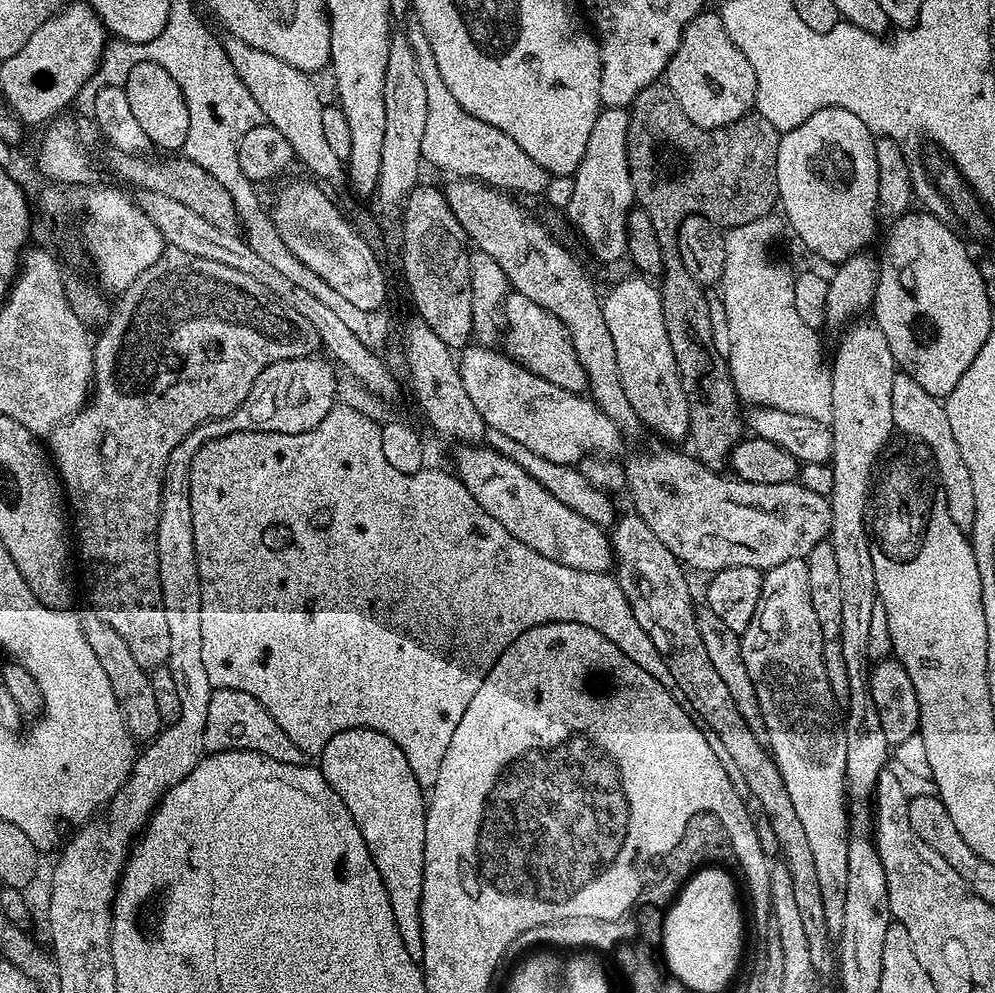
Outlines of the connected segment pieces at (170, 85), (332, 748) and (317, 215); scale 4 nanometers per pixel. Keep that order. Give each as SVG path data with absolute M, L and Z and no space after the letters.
M136 60L129 70L128 77L122 80L126 102L130 102L130 111L138 118L138 126L146 130L146 138L153 149L165 148L165 153L176 154L186 142L186 130L190 130L190 114L182 98L182 90L162 66L154 62Z
M351 728L342 730L326 742L320 751L318 767L326 782L338 794L338 798L346 806L350 818L358 826L362 838L366 842L366 850L370 850L370 858L386 886L386 894L390 898L390 910L394 910L394 922L398 926L398 934L402 934L402 946L417 962L424 959L422 946L422 918L420 903L422 902L422 874L424 873L424 851L426 850L426 792L420 787L418 778L414 778L414 770L410 770L410 762L406 762L406 754L398 750L386 734L369 728Z
M292 180L277 194L270 207L276 233L282 242L286 242L294 258L306 262L318 278L330 282L330 286L340 291L352 305L367 312L380 312L388 296L388 280L376 257L377 249L370 247L359 231L352 229L351 222L340 213L339 206L323 192L325 189L308 180Z

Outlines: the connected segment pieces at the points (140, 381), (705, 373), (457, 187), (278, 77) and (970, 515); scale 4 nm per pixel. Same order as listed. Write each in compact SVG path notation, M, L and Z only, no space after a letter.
M169 247L158 258L158 262L154 262L154 266L150 266L150 270L142 270L142 274L138 274L138 278L134 278L134 282L125 290L119 293L117 302L115 301L114 307L111 309L108 317L108 323L103 325L102 331L104 332L99 337L98 335L94 340L94 347L92 349L92 386L94 391L88 397L88 403L75 412L68 420L63 420L58 427L53 430L46 440L46 447L52 457L52 463L56 466L56 471L60 477L60 483L63 487L66 497L67 507L70 509L71 519L74 521L74 540L78 545L78 560L84 563L84 576L88 579L88 592L92 595L91 607L98 612L102 619L114 628L115 633L119 635L130 646L130 651L134 654L135 661L139 666L147 670L158 668L167 665L168 655L170 654L170 629L166 623L166 610L162 606L162 586L160 585L160 575L158 574L158 550L156 549L156 531L158 530L158 514L160 513L160 503L162 502L162 486L164 485L164 471L166 470L166 462L170 458L170 454L174 450L174 446L178 446L178 442L182 442L182 438L186 438L186 434L190 434L199 424L205 424L211 420L221 420L230 414L234 414L234 410L238 410L238 406L242 406L242 402L246 402L246 398L250 394L250 390L254 386L254 382L258 378L258 374L262 374L262 370L266 370L266 366L270 366L279 360L293 360L294 358L302 358L303 356L311 356L321 347L320 339L318 338L318 330L314 330L314 326L306 319L302 318L302 314L298 314L298 310L288 308L287 306L276 297L276 295L269 290L266 286L262 286L262 282L258 282L254 277L242 273L231 266L226 266L222 262L212 262L207 258L194 257L192 254L183 253L182 250Z
M657 82L646 86L646 90L642 90L634 98L634 102L630 106L630 115L628 117L628 165L630 166L630 182L632 189L636 195L635 203L642 210L646 210L646 215L650 217L650 226L654 226L654 234L658 238L658 246L662 250L662 264L664 271L658 280L660 297L662 298L662 318L666 318L666 338L670 338L670 350L674 350L674 362L678 366L678 374L682 382L682 394L686 394L686 406L690 410L690 422L688 423L688 435L690 437L691 451L697 460L713 470L720 470L729 463L734 446L745 435L746 432L746 416L740 413L742 409L742 401L736 394L736 387L732 381L732 374L728 370L728 362L725 356L718 354L718 350L714 346L714 330L710 326L710 306L708 305L709 293L706 291L705 285L699 284L694 278L690 278L690 274L686 271L686 266L682 266L682 254L678 254L678 230L682 226L682 222L691 216L706 216L713 221L732 220L728 222L743 222L745 220L757 220L763 216L769 215L777 207L780 195L778 194L778 146L782 133L775 128L770 122L766 122L766 118L762 118L758 114L749 114L742 117L738 122L734 122L730 126L722 126L721 128L703 128L702 126L694 126L694 122L690 122L690 118L686 118L686 110L682 110L682 106L678 106L678 98L674 98L674 90L668 88L667 83Z
M471 178L449 179L448 188L443 189L444 196L450 202L450 210L454 210L454 218L462 222L462 230L466 230L469 241L479 251L490 254L498 266L502 266L502 274L506 274L511 291L530 298L530 302L538 302L542 310L554 314L562 322L562 326L570 334L574 350L578 354L578 362L588 375L587 391L590 398L622 430L641 427L639 418L634 414L634 406L630 406L630 398L626 398L626 390L622 390L622 382L618 374L618 358L614 354L614 338L610 338L610 330L606 327L606 318L602 307L601 293L596 293L590 277L584 273L584 268L558 244L554 237L536 220L531 220L509 193L483 184L480 180Z
M228 36L223 41L223 46L235 72L258 102L265 121L283 134L286 142L290 142L295 159L299 163L301 160L313 172L311 175L325 185L345 183L346 172L342 162L326 142L322 130L322 110L326 104L325 101L320 101L320 92L312 81L315 79L309 73L282 62L282 58L274 58L272 54L254 50L252 46L247 46L246 42L233 36Z
M898 374L894 378L894 390L890 390L890 406L893 425L899 431L901 428L905 437L924 444L932 455L936 479L940 489L946 494L946 507L950 510L950 518L954 518L954 526L971 529L976 517L974 481L970 479L966 462L962 462L962 450L958 450L958 442L954 442L954 430L950 430L950 418L946 418L943 403L922 390L922 386L914 382L914 378Z

